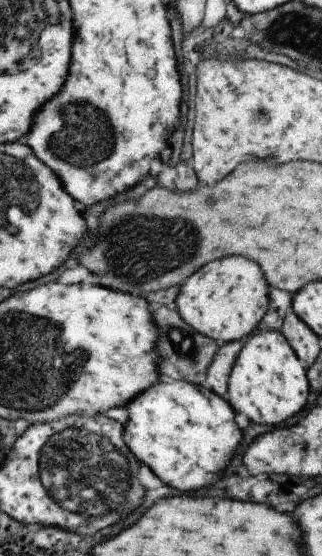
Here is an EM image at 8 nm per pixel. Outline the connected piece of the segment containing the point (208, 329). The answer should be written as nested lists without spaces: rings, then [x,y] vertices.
[[[240,256],[220,258],[204,264],[180,284],[175,306],[180,318],[209,339],[221,343],[244,340],[256,330],[268,305],[266,282],[260,268]]]

